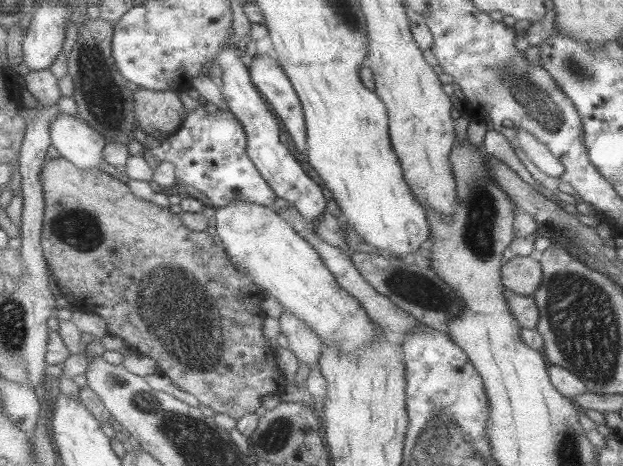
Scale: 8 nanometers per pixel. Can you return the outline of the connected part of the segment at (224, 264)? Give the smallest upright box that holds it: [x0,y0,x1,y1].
[42,157,289,420]

